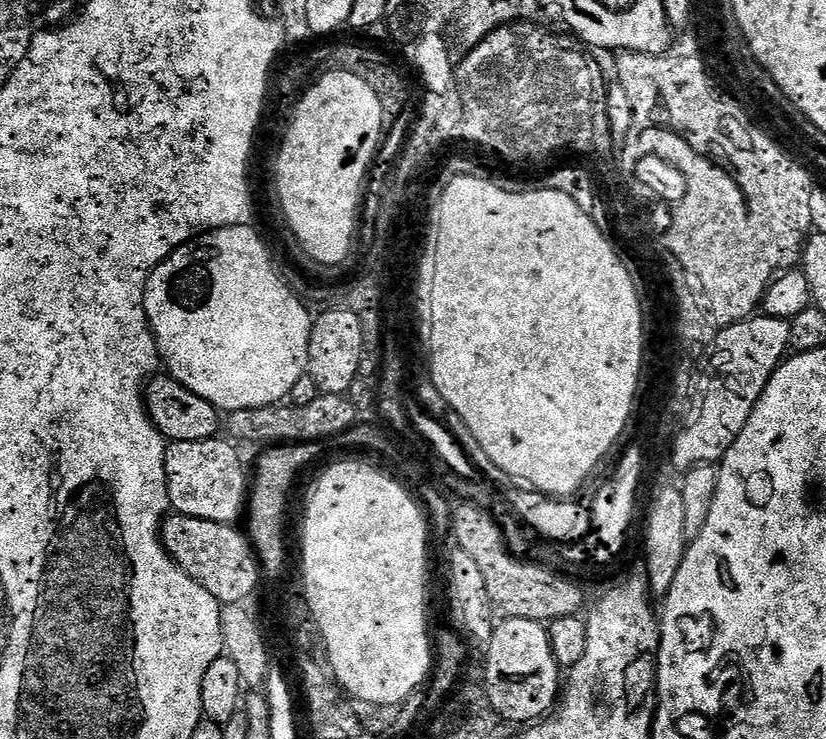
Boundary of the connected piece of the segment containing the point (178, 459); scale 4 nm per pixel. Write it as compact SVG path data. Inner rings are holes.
M220 439L177 440L167 445L164 465L168 502L179 515L190 519L235 525L236 519L246 512L250 476L244 473L247 472L246 465L239 460L237 445Z

